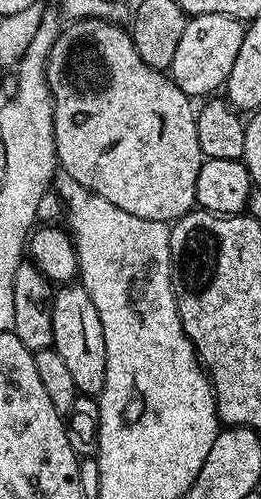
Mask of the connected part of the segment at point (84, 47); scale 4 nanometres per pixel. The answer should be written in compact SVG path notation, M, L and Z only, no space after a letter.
M76 19L68 22L62 28L56 43L49 53L47 63L48 87L51 90L52 105L54 107L55 147L58 166L62 174L73 177L85 189L105 197L105 201L113 201L117 209L125 209L125 213L133 213L133 217L145 217L147 221L161 221L170 224L176 219L183 218L188 211L196 206L197 173L201 173L204 157L201 145L197 145L196 108L191 108L192 100L164 72L154 71L145 61L141 61L141 53L131 40L131 32L126 26L111 23L107 19Z

